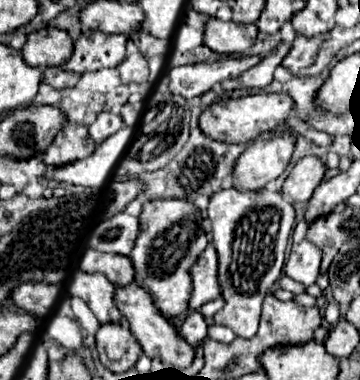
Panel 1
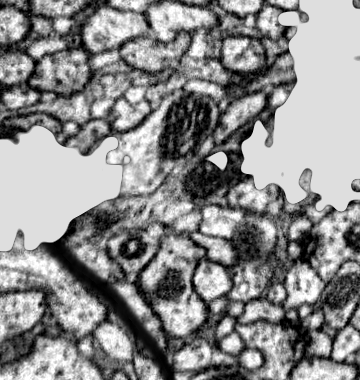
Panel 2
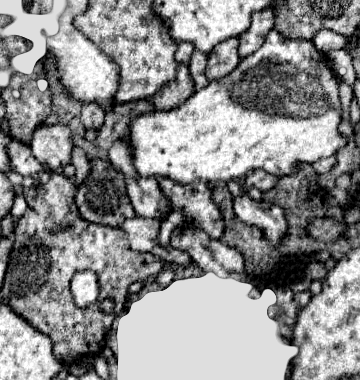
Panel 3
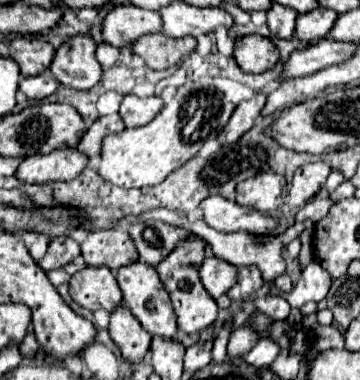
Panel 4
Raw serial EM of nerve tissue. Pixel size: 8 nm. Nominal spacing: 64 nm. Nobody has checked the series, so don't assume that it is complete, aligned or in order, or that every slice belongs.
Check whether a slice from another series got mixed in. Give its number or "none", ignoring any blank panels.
3

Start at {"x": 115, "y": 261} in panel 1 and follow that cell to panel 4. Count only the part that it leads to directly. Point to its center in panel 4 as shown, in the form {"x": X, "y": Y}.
{"x": 114, "y": 248}

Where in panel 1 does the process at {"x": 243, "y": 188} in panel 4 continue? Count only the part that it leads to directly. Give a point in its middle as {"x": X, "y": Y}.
{"x": 265, "y": 160}

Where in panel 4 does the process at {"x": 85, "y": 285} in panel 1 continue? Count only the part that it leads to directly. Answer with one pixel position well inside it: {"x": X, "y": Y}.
{"x": 95, "y": 288}

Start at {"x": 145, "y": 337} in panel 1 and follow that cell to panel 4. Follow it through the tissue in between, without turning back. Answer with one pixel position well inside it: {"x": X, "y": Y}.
{"x": 148, "y": 301}

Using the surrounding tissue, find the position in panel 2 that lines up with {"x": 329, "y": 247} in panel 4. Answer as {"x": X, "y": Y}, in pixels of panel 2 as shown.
{"x": 322, "y": 252}

